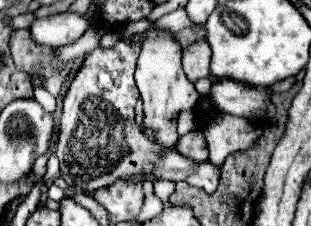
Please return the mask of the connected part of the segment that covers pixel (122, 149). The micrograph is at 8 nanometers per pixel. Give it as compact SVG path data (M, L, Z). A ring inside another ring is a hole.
M131 34L119 38L113 48L97 46L85 56L85 62L77 70L61 104L61 126L57 142L61 174L73 178L75 186L85 192L105 188L113 180L143 170L145 174L173 182L187 182L189 186L213 194L219 182L217 168L213 168L209 162L189 164L189 160L177 156L177 152L165 152L165 158L157 162L157 148L153 148L153 144L143 138L143 132L135 122L135 104L139 100L139 92L133 80L133 72L141 42L143 34Z

